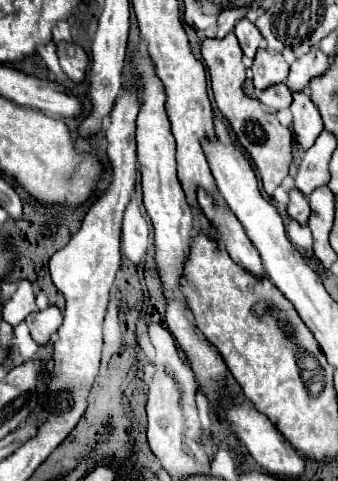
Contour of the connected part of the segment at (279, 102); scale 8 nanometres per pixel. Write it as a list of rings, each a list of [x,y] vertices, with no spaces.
[[[273,84],[261,92],[259,100],[269,108],[269,112],[277,112],[291,104],[291,92],[287,84]]]

